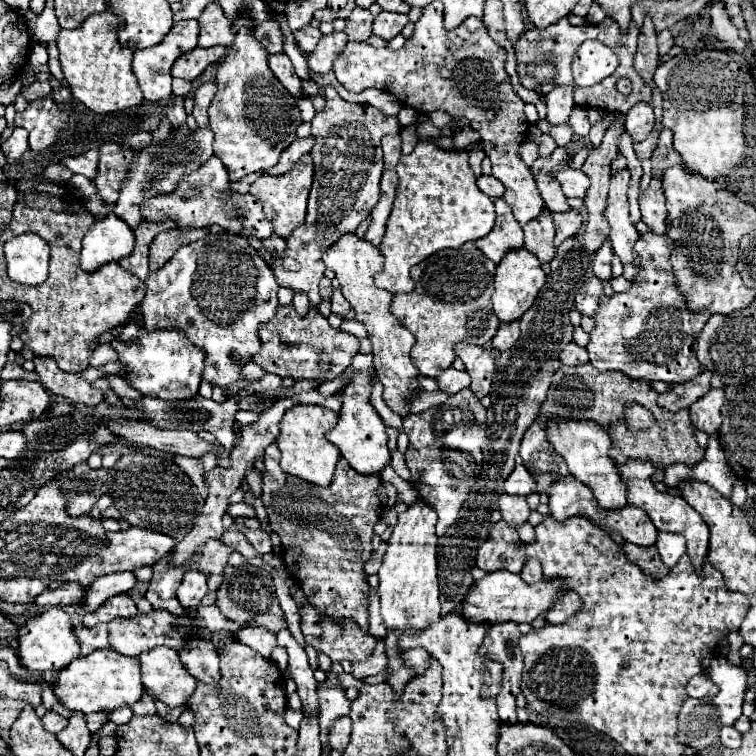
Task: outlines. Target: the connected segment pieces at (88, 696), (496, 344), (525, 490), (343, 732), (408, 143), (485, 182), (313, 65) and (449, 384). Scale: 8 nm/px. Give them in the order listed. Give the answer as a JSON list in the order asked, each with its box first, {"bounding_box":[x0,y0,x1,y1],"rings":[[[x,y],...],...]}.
[{"bounding_box":[53,650,143,712],"rings":[[[97,650],[89,656],[75,658],[69,666],[59,670],[53,692],[59,702],[73,712],[111,712],[121,706],[129,706],[143,696],[141,664],[137,658],[117,654],[115,650]]]},{"bounding_box":[491,322,519,350],"rings":[[[509,322],[509,324],[501,324],[495,338],[491,340],[491,346],[495,350],[511,350],[515,346],[515,342],[519,340],[519,322]]]},{"bounding_box":[505,466,537,496],"rings":[[[515,466],[515,470],[505,480],[505,492],[513,496],[529,496],[537,492],[533,476],[525,470],[525,466]]]},{"bounding_box":[329,716,351,752],"rings":[[[349,716],[337,718],[335,724],[329,728],[329,744],[331,744],[331,748],[343,752],[345,746],[349,744],[349,738],[351,738],[351,720],[349,720]]]},{"bounding_box":[401,126,419,154],"rings":[[[405,126],[401,130],[401,138],[403,138],[403,154],[411,154],[413,152],[413,146],[419,142],[417,132],[415,132],[415,126]]]},{"bounding_box":[477,176,505,198],"rings":[[[479,176],[477,178],[477,186],[479,186],[479,190],[483,194],[487,194],[491,198],[499,198],[499,196],[505,194],[505,186],[497,178],[493,178],[493,176]]]},{"bounding_box":[307,32,347,74],"rings":[[[331,32],[327,36],[323,36],[319,40],[319,44],[315,46],[315,50],[309,54],[307,62],[309,62],[309,68],[317,74],[325,74],[331,70],[333,66],[333,60],[337,58],[337,54],[345,48],[347,44],[347,38],[345,38],[345,32]]]},{"bounding_box":[439,368,469,394],"rings":[[[447,368],[439,374],[439,390],[447,394],[457,394],[459,390],[469,386],[469,374],[459,372],[455,368]]]}]

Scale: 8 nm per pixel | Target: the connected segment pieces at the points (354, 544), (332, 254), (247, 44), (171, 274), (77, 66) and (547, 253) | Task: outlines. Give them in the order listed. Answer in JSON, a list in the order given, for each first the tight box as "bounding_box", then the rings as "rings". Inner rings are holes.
[{"bounding_box":[261,442,383,630],"rings":[[[273,442],[267,450],[265,450],[265,454],[263,454],[263,464],[265,464],[265,468],[263,468],[263,486],[261,486],[261,492],[263,492],[263,496],[261,496],[261,500],[263,500],[263,504],[265,504],[265,508],[269,510],[269,522],[271,522],[271,528],[281,536],[281,544],[285,546],[285,552],[283,552],[283,562],[285,562],[285,566],[287,566],[287,570],[291,572],[291,576],[293,576],[293,580],[299,584],[299,588],[305,592],[305,596],[307,596],[307,602],[311,604],[311,606],[315,606],[317,610],[321,610],[321,614],[329,614],[329,618],[333,618],[333,620],[347,620],[347,622],[357,622],[357,626],[361,626],[361,630],[369,630],[369,596],[371,596],[371,586],[367,584],[367,576],[365,576],[365,572],[363,572],[363,566],[365,566],[365,562],[369,560],[369,556],[371,556],[371,536],[373,536],[373,526],[381,520],[381,514],[383,514],[383,504],[381,504],[381,500],[379,500],[379,496],[377,496],[377,488],[379,488],[379,484],[381,484],[381,474],[357,474],[351,466],[349,466],[349,462],[345,460],[345,458],[341,458],[335,467],[334,479],[327,488],[313,488],[313,492],[311,494],[307,494],[307,482],[305,480],[301,480],[301,478],[293,478],[293,476],[289,476],[289,474],[285,474],[283,470],[281,470],[281,466],[279,466],[279,448],[277,448],[277,444]]]},{"bounding_box":[323,234,421,418],"rings":[[[345,234],[323,254],[323,260],[325,260],[327,268],[335,270],[337,280],[341,284],[341,292],[347,298],[347,302],[351,304],[351,308],[355,310],[355,320],[361,322],[367,328],[367,336],[373,344],[375,372],[377,372],[377,376],[383,384],[385,404],[395,414],[405,418],[407,414],[411,414],[407,404],[421,394],[421,388],[419,388],[419,382],[417,382],[417,378],[421,374],[409,358],[409,350],[411,350],[415,338],[405,326],[399,324],[399,320],[389,310],[393,294],[385,292],[385,290],[379,290],[375,286],[373,278],[375,278],[375,274],[381,272],[381,266],[383,266],[383,258],[381,258],[379,248],[371,246],[365,238],[357,238],[355,234]]]},{"bounding_box":[209,12,301,182],"rings":[[[245,12],[233,20],[235,42],[219,62],[215,80],[219,90],[209,106],[209,126],[215,134],[213,152],[229,170],[231,182],[275,166],[281,152],[295,140],[297,124],[301,124],[297,100],[269,70],[269,52],[255,40],[253,28],[255,26]]]},{"bounding_box":[141,232,279,386],"rings":[[[209,232],[205,238],[181,246],[173,258],[157,272],[151,272],[145,280],[147,292],[141,300],[141,314],[145,316],[145,326],[153,330],[155,326],[175,326],[181,328],[187,338],[205,350],[205,366],[203,366],[203,378],[215,386],[233,384],[239,380],[241,368],[245,362],[251,360],[251,356],[261,348],[261,340],[257,336],[259,324],[269,322],[275,316],[275,310],[279,306],[277,302],[277,290],[279,284],[273,276],[273,270],[265,264],[265,260],[253,250],[245,236],[239,234],[213,234]],[[231,352],[241,354],[241,362],[233,362]]]},{"bounding_box":[57,12,143,114],"rings":[[[109,12],[91,14],[75,30],[61,30],[57,36],[59,62],[71,94],[97,114],[111,114],[137,106],[143,100],[137,78],[131,70],[133,52],[117,40],[117,16]]]},{"bounding_box":[525,208,555,262],"rings":[[[545,208],[539,218],[529,222],[525,230],[525,248],[533,252],[541,262],[551,262],[555,258],[555,246],[553,246],[553,236],[555,236],[555,226],[551,220],[551,212]]]}]

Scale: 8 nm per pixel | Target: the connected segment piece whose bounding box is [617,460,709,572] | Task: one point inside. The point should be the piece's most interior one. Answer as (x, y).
(669, 513)

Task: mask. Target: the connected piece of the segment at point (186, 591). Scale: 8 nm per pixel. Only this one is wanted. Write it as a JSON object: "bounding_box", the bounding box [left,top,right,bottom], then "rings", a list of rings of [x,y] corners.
{"bounding_box":[177,570,207,608],"rings":[[[189,570],[183,576],[183,582],[177,590],[177,600],[181,602],[183,608],[193,608],[199,606],[199,602],[205,598],[207,594],[207,584],[205,584],[205,576],[197,570]]]}

